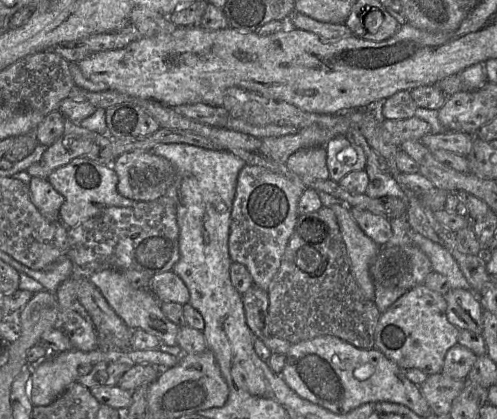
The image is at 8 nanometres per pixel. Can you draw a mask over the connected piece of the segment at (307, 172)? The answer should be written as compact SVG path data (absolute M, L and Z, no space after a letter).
M324 146L303 148L294 152L287 160L289 169L301 176L315 179L329 179L329 170L326 163L327 151Z

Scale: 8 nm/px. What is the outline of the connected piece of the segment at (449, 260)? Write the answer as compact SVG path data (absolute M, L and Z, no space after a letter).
M410 229L410 239L427 255L432 270L446 277L450 289L471 289L456 260L447 249L412 229Z

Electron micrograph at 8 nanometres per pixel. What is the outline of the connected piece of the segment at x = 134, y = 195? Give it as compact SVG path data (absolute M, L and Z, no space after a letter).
M151 151L124 153L113 161L112 168L118 176L117 191L133 201L152 201L165 195L176 175L169 160Z

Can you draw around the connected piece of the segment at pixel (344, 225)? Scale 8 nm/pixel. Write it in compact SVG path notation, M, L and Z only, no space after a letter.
M339 204L330 206L334 212L349 257L351 273L368 300L375 298L375 285L369 273L372 260L380 250L380 245L368 237L354 220L350 208Z

